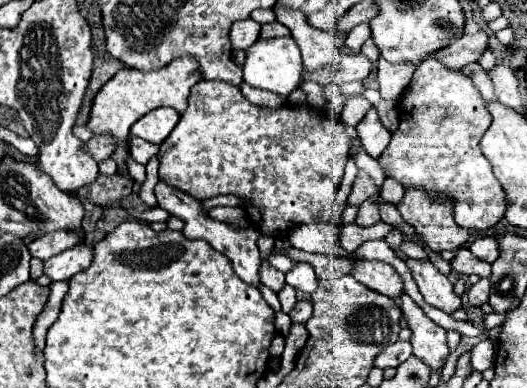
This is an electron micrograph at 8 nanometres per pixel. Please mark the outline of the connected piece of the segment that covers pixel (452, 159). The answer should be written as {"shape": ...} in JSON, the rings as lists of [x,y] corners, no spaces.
{"shape":[[[427,58],[415,70],[413,80],[407,86],[407,90],[409,90],[409,100],[411,100],[413,92],[417,92],[419,98],[413,98],[411,110],[409,108],[401,110],[401,124],[393,132],[391,144],[387,146],[385,154],[379,160],[385,176],[395,178],[403,186],[419,184],[427,190],[451,192],[451,196],[455,200],[455,220],[463,228],[483,232],[483,230],[497,226],[505,218],[509,202],[505,198],[505,190],[501,188],[499,180],[495,178],[495,174],[491,170],[489,160],[485,158],[485,154],[481,152],[481,146],[479,146],[481,136],[491,126],[491,114],[489,114],[487,104],[481,98],[479,90],[473,86],[469,76],[465,76],[463,72],[459,72],[455,68],[443,66],[437,58]]]}

